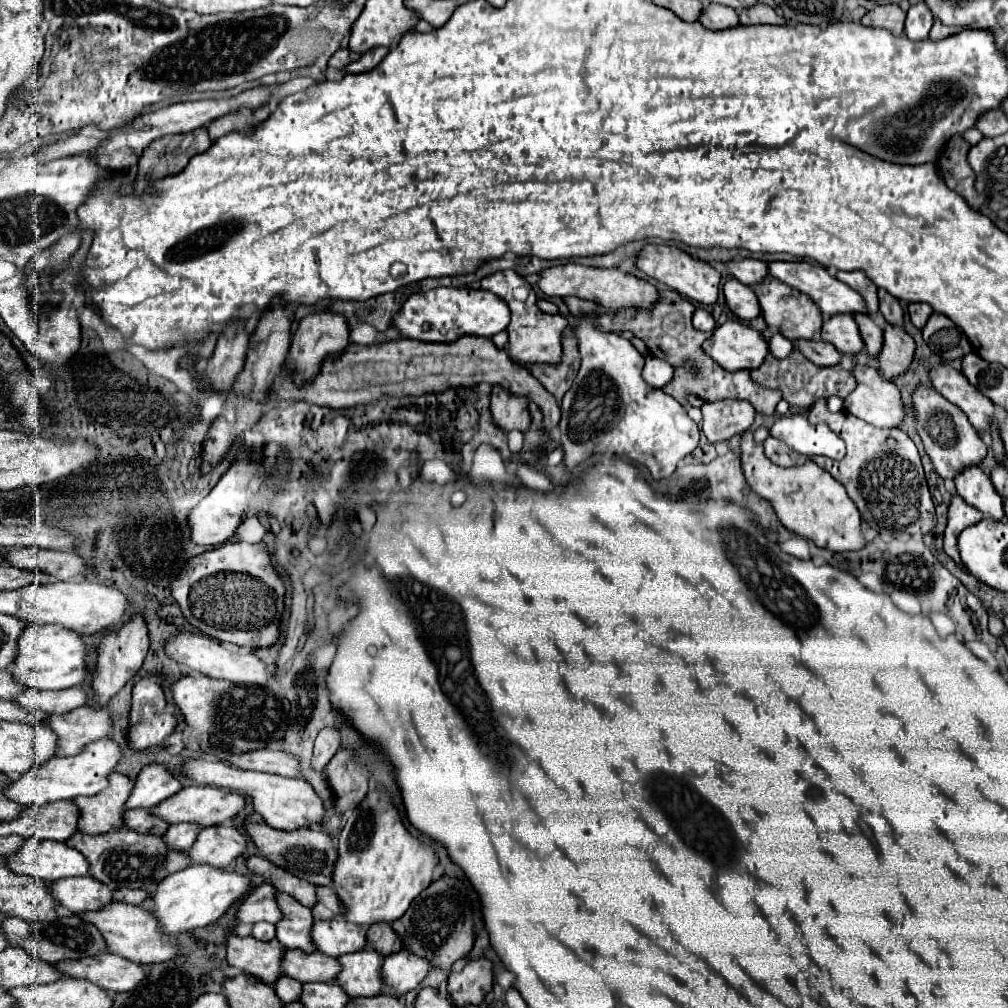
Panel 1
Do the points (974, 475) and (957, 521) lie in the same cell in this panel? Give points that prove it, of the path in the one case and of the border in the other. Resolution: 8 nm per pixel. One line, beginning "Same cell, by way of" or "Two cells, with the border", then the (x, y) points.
Two cells, with the border (952, 484), (956, 493), (968, 505), (981, 511), (984, 517)

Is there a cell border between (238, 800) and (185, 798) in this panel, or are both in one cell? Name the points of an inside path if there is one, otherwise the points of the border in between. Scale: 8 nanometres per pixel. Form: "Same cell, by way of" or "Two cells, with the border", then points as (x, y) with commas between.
Same cell, by way of (221, 804), (201, 809)

